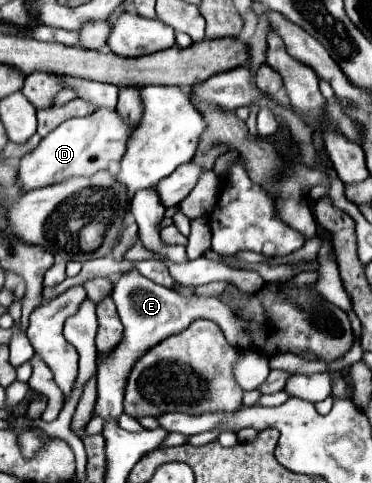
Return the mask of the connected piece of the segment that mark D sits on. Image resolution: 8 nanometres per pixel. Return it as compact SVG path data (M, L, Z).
M95 110L83 118L71 118L59 128L49 132L35 150L25 154L19 162L17 182L21 192L51 186L73 176L91 176L99 170L107 170L113 162L119 162L125 154L127 140L131 138L133 128L119 118L115 110Z

